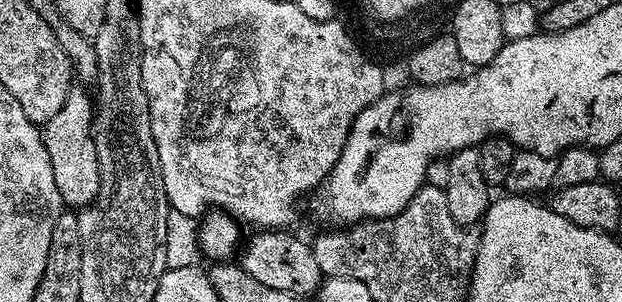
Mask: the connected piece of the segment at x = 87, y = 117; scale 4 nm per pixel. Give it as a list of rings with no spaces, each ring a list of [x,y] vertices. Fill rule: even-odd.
[[[73,85],[65,97],[65,105],[49,117],[49,121],[42,124],[41,130],[45,141],[45,153],[49,153],[49,161],[53,165],[53,181],[57,181],[57,193],[61,193],[64,204],[71,209],[82,209],[95,202],[99,186],[101,185],[101,169],[97,161],[97,145],[93,130],[93,99],[83,87]]]

